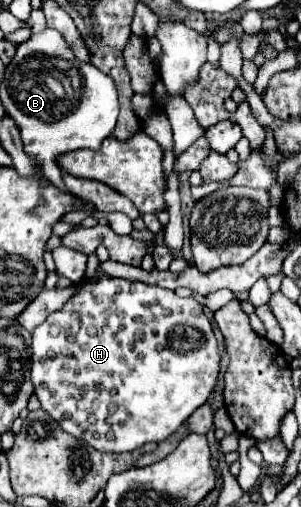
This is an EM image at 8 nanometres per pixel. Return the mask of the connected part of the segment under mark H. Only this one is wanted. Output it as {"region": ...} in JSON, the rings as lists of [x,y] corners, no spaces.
{"region":[[[102,277],[94,283],[80,285],[78,293],[70,301],[66,301],[66,305],[60,311],[52,313],[44,321],[44,325],[38,325],[38,329],[34,329],[34,333],[32,333],[32,369],[30,369],[30,373],[32,373],[32,383],[34,383],[34,395],[40,399],[42,409],[46,409],[46,413],[50,413],[50,417],[54,417],[54,421],[60,423],[62,429],[66,429],[66,433],[74,433],[74,437],[84,439],[86,443],[90,443],[94,449],[98,449],[102,453],[134,451],[148,441],[160,443],[166,437],[170,437],[198,407],[202,407],[208,401],[208,397],[214,391],[214,385],[218,381],[218,371],[220,371],[218,341],[214,335],[212,323],[208,321],[208,317],[204,313],[204,307],[194,297],[182,299],[170,289],[146,285],[140,281]]]}

